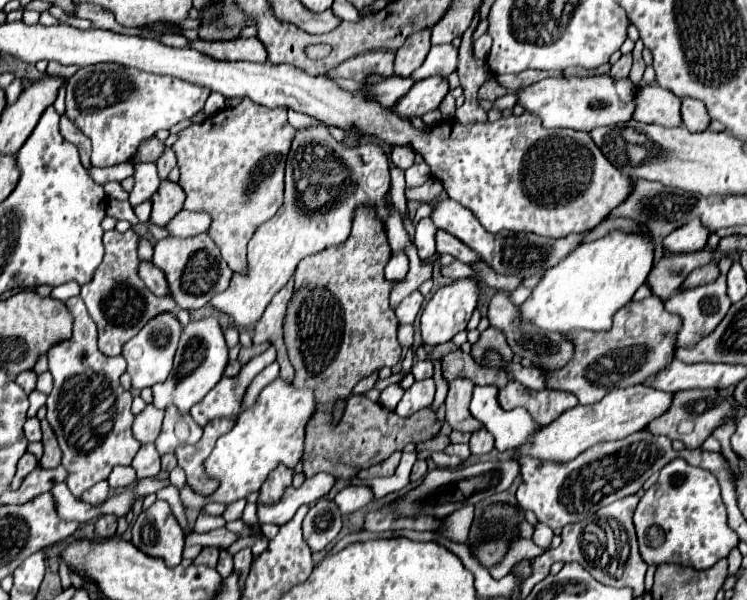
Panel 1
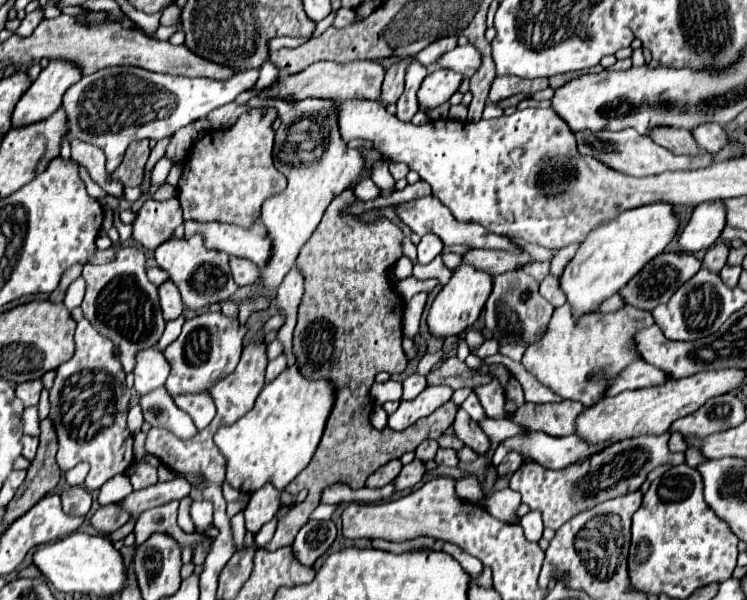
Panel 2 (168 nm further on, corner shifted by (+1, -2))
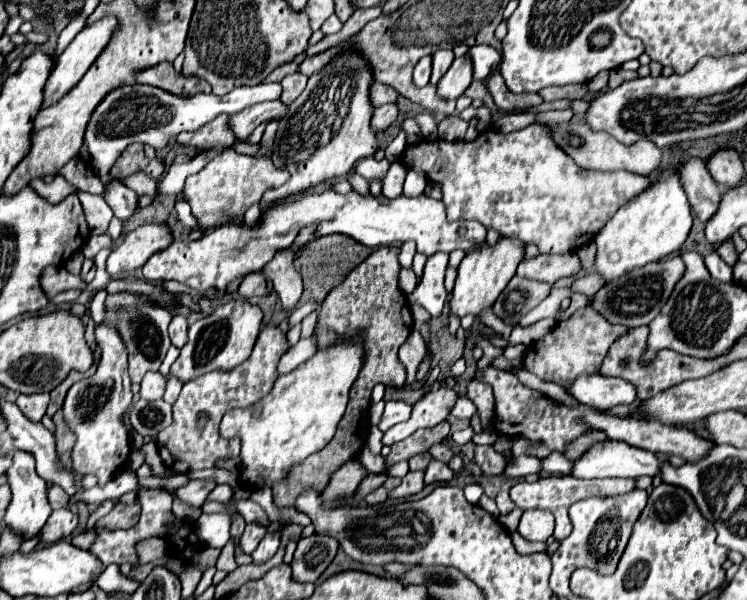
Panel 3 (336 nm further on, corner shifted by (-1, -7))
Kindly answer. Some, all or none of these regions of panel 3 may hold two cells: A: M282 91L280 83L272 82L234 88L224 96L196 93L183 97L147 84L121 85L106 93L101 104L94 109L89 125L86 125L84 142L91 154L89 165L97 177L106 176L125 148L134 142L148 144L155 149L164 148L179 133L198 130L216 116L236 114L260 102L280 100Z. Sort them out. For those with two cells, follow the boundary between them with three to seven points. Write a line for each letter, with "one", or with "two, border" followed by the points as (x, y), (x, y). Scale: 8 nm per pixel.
A: one

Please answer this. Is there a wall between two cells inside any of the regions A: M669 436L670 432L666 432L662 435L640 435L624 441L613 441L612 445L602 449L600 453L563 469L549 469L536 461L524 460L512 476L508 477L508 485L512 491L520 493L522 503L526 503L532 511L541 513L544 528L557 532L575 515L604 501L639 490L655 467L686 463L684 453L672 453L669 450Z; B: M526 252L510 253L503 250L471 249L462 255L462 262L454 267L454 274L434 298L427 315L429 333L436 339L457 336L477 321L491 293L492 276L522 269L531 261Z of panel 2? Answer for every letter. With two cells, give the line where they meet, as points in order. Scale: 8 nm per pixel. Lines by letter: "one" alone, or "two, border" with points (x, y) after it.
A: one
B: two, border (462, 262), (487, 272), (491, 276)

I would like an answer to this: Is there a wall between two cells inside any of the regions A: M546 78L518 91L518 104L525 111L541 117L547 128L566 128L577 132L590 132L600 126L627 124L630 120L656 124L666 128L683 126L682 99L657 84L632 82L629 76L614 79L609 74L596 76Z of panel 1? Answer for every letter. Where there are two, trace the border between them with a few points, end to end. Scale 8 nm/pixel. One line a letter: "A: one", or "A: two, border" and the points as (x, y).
A: two, border (643, 84), (635, 96), (633, 119)

